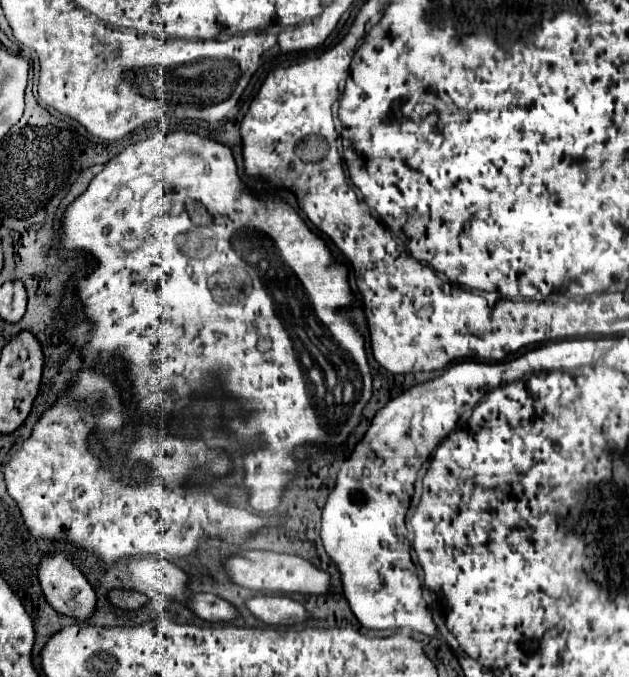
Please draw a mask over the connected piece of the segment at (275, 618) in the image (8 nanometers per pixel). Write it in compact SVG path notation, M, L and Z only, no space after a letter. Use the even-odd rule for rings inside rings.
M253 595L247 599L247 607L267 625L297 625L309 619L307 609L285 595Z

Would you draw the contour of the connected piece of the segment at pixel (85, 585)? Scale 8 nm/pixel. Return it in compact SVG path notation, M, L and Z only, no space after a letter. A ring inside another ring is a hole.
M61 553L43 559L39 569L39 581L45 599L65 617L75 617L85 623L95 613L97 595L83 573Z

